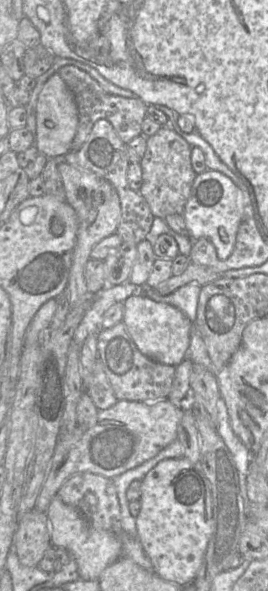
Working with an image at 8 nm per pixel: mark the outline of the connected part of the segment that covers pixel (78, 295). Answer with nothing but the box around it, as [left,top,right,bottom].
[58,163,121,308]

